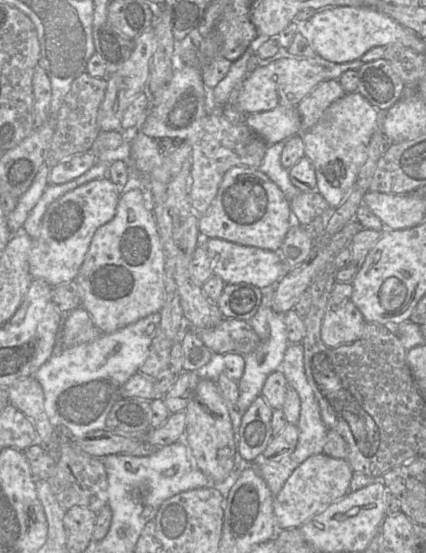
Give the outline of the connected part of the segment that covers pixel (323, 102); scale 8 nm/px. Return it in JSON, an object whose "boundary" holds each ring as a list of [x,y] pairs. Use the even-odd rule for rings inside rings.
{"boundary":[[[324,80],[296,106],[301,118],[301,132],[313,127],[325,110],[346,94],[338,80]]]}

